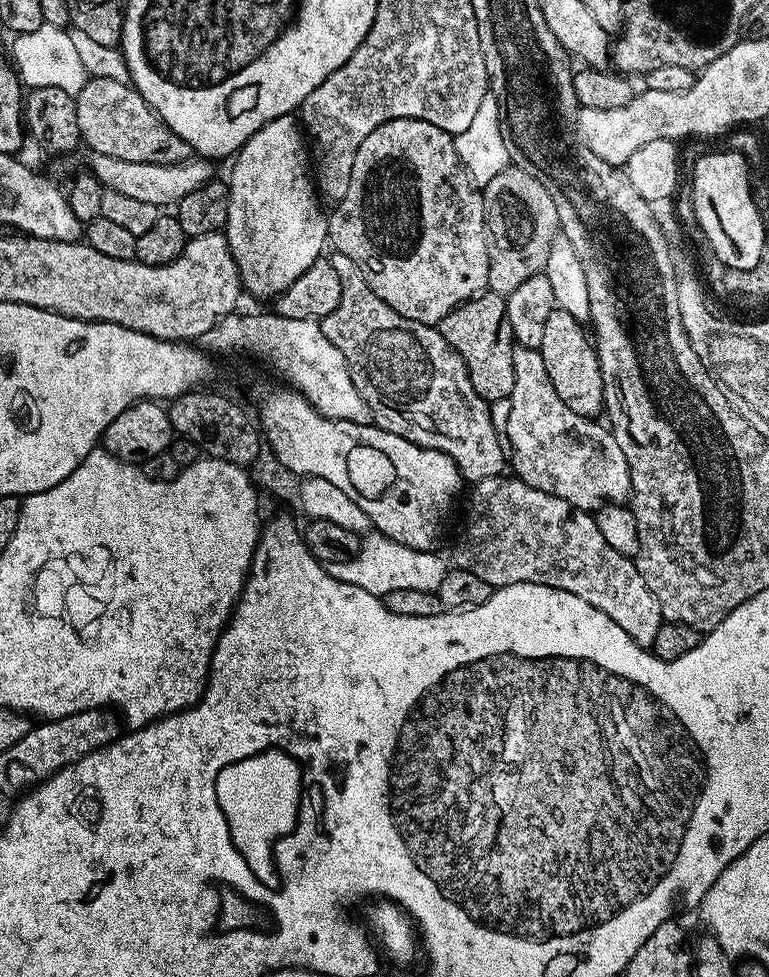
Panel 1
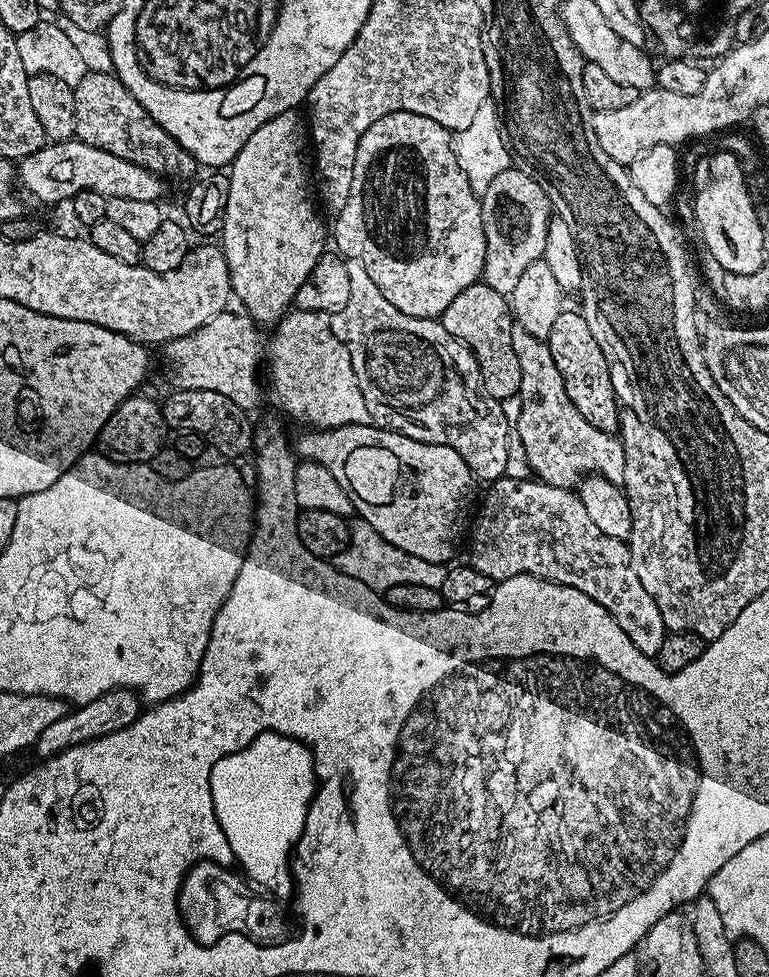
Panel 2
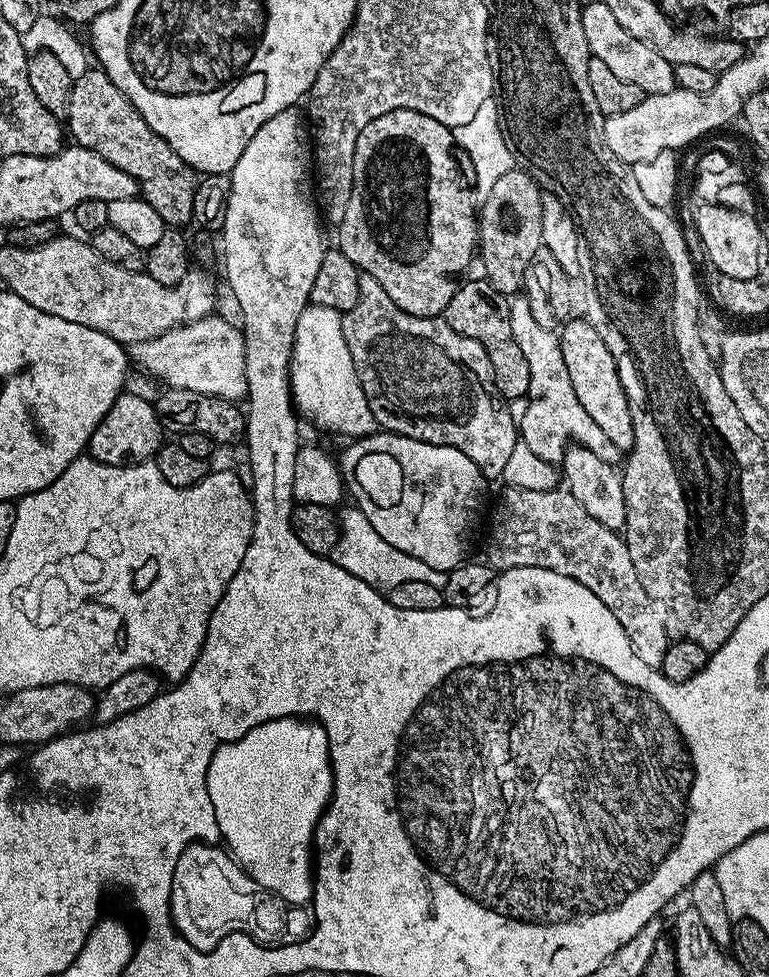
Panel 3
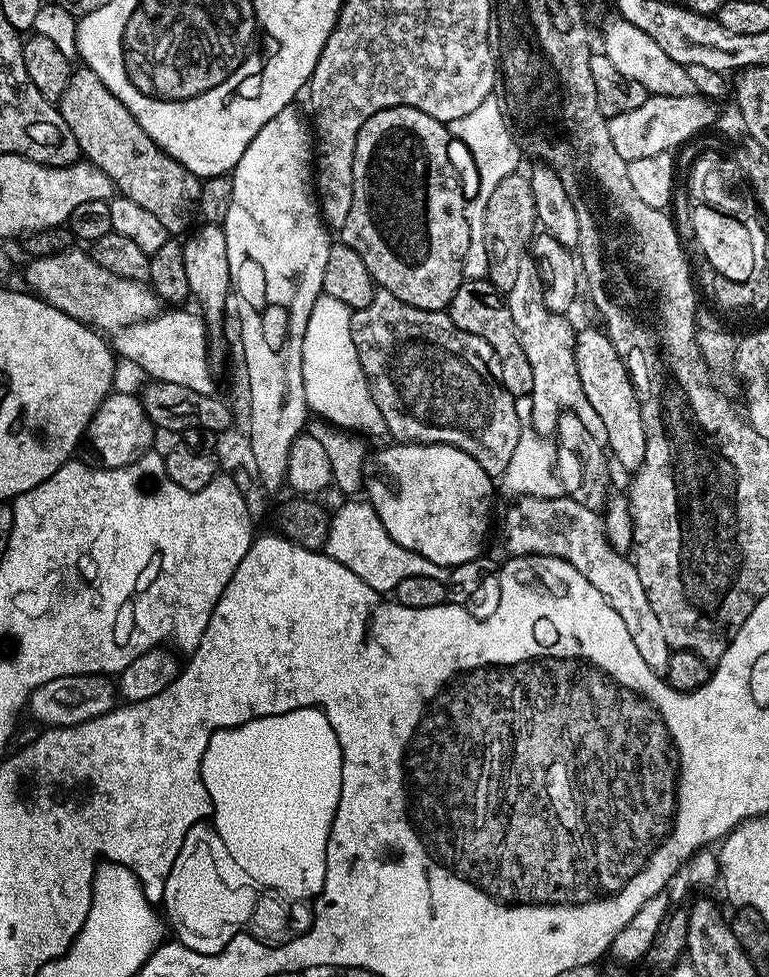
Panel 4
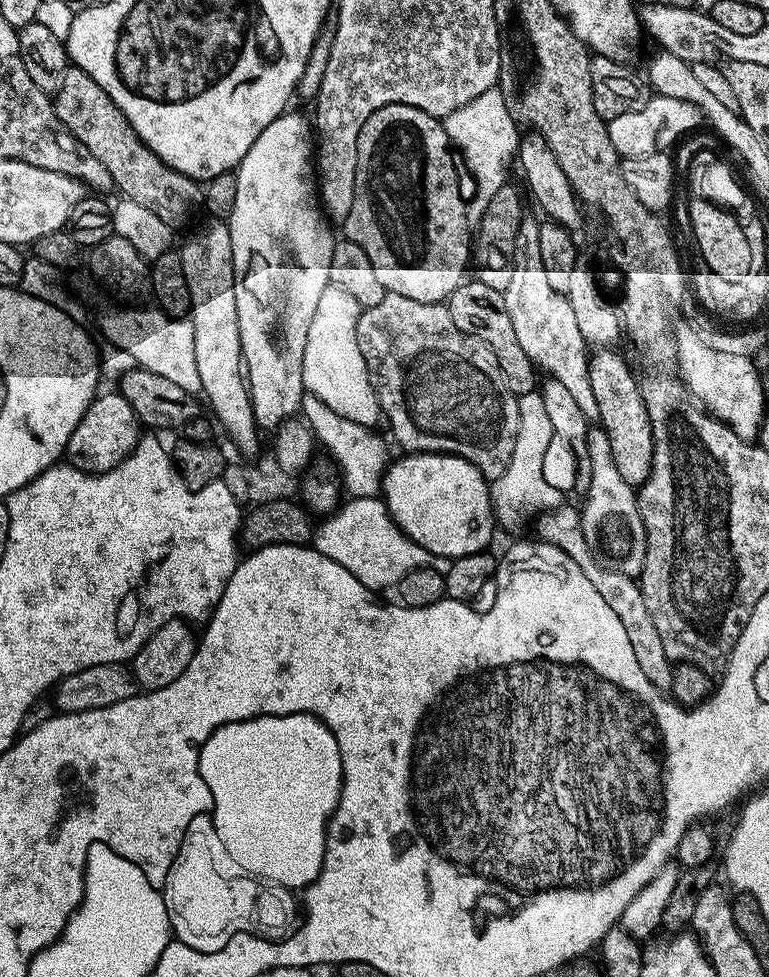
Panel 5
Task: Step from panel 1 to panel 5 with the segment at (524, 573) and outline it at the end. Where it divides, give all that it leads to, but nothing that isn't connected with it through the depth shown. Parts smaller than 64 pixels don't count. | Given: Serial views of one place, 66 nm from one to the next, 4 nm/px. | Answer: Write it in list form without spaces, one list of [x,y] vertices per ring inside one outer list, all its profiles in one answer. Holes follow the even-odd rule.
[[[561,506],[544,510],[539,513],[538,519],[540,521],[536,524],[537,533],[535,535],[544,544],[556,544],[563,552],[570,554],[570,558],[574,558],[574,562],[578,562],[578,566],[584,571],[586,578],[590,578],[594,590],[598,590],[598,594],[602,594],[606,606],[610,606],[610,610],[614,610],[614,614],[618,614],[618,619],[622,621],[622,626],[626,630],[626,638],[630,638],[630,646],[634,646],[634,658],[638,658],[638,666],[642,666],[642,674],[646,674],[646,678],[650,678],[650,682],[655,688],[671,689],[674,664],[669,660],[666,650],[662,650],[662,638],[658,638],[658,630],[654,630],[654,622],[650,618],[650,610],[646,610],[646,598],[642,598],[639,583],[633,577],[608,567],[607,563],[598,559],[592,545],[586,542],[579,507]]]

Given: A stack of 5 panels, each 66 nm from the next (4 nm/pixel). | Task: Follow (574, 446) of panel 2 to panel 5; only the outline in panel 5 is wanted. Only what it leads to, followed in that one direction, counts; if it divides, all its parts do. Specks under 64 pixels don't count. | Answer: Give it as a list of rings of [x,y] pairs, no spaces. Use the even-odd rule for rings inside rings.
[[[525,218],[520,222],[518,238],[514,242],[512,251],[512,273],[510,274],[510,286],[506,286],[504,291],[504,301],[506,302],[506,314],[510,314],[510,322],[514,326],[514,334],[518,334],[518,342],[522,345],[522,350],[532,359],[541,373],[546,373],[551,379],[562,382],[570,395],[578,402],[578,406],[589,422],[599,421],[598,402],[594,402],[594,390],[590,390],[590,378],[588,377],[588,357],[590,348],[587,348],[586,338],[580,332],[580,316],[576,311],[575,304],[568,299],[567,295],[554,286],[550,286],[550,278],[546,278],[546,270],[542,266],[542,253],[538,247],[540,224]]]

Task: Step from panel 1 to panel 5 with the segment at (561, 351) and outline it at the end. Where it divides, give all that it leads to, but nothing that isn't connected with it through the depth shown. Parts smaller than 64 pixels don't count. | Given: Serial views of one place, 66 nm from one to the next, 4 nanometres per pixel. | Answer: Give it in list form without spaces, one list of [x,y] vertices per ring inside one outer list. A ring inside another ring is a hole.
[[[604,346],[588,357],[590,390],[594,390],[594,402],[598,402],[598,424],[610,442],[610,454],[614,454],[614,466],[628,484],[639,486],[646,482],[654,458],[654,434],[650,426],[650,414],[640,393],[637,373],[611,347]]]

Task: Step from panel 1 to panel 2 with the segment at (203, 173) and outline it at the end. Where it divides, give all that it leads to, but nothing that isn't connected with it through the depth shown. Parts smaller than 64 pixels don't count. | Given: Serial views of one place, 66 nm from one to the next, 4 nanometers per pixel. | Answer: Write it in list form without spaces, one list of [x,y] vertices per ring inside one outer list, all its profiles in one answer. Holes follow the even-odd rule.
[[[78,139],[57,140],[45,143],[32,156],[18,164],[18,184],[44,204],[60,204],[71,201],[79,192],[97,192],[114,198],[131,198],[137,202],[157,202],[164,192],[165,181],[156,173],[126,162],[106,150],[98,150]]]

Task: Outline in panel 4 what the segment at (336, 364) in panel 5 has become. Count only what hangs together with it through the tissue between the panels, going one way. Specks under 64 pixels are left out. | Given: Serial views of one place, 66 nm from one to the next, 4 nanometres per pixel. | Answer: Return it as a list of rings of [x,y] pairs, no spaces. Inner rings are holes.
[[[321,295],[310,310],[310,322],[306,322],[306,334],[302,338],[302,382],[309,409],[319,419],[327,420],[345,432],[361,437],[389,435],[386,418],[370,394],[368,379],[358,362],[358,350],[354,350],[354,338],[350,338],[350,322],[353,309],[338,298]]]

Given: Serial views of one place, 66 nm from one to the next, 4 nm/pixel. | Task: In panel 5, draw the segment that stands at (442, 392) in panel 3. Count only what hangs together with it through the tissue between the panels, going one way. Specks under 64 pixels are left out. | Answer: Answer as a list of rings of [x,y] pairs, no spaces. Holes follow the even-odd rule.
[[[393,292],[385,294],[382,302],[378,302],[378,306],[370,306],[361,311],[356,323],[356,337],[358,338],[358,350],[362,350],[362,358],[366,362],[368,377],[376,391],[383,419],[386,424],[388,420],[388,424],[392,428],[396,428],[400,424],[401,432],[397,434],[396,440],[400,444],[405,443],[403,449],[405,453],[411,454],[417,451],[418,444],[415,444],[415,440],[424,439],[423,451],[448,452],[452,456],[464,456],[479,472],[486,470],[486,474],[494,474],[494,480],[503,474],[506,466],[510,466],[510,458],[512,457],[510,450],[514,450],[514,442],[518,442],[520,402],[517,396],[509,390],[508,384],[504,381],[502,370],[498,366],[498,358],[494,358],[494,350],[490,350],[490,346],[486,346],[486,342],[482,342],[470,334],[462,334],[462,330],[458,330],[458,326],[454,326],[454,318],[450,318],[444,304],[414,302],[414,298],[402,298],[402,294],[394,294]]]

